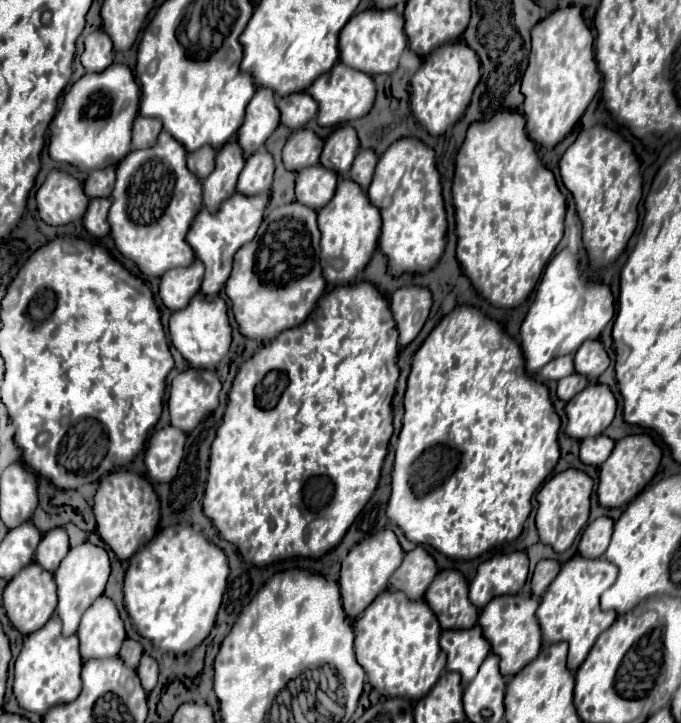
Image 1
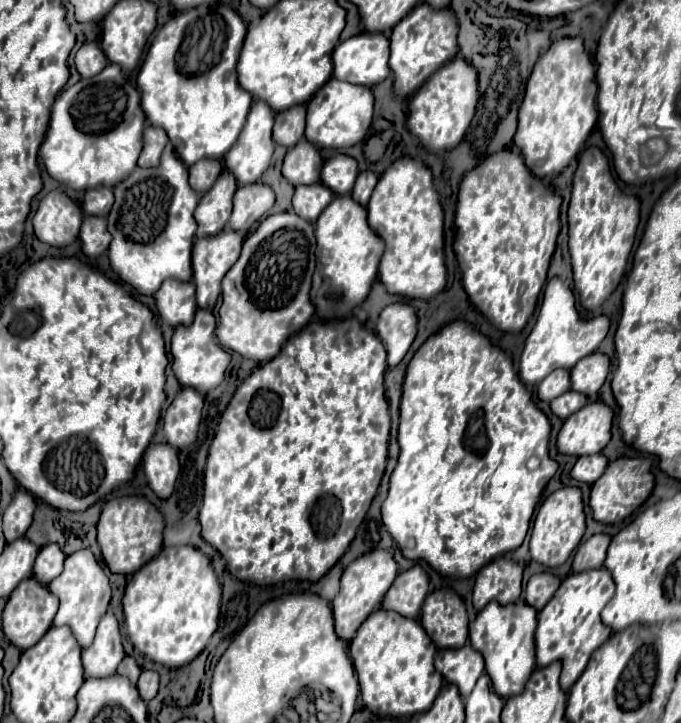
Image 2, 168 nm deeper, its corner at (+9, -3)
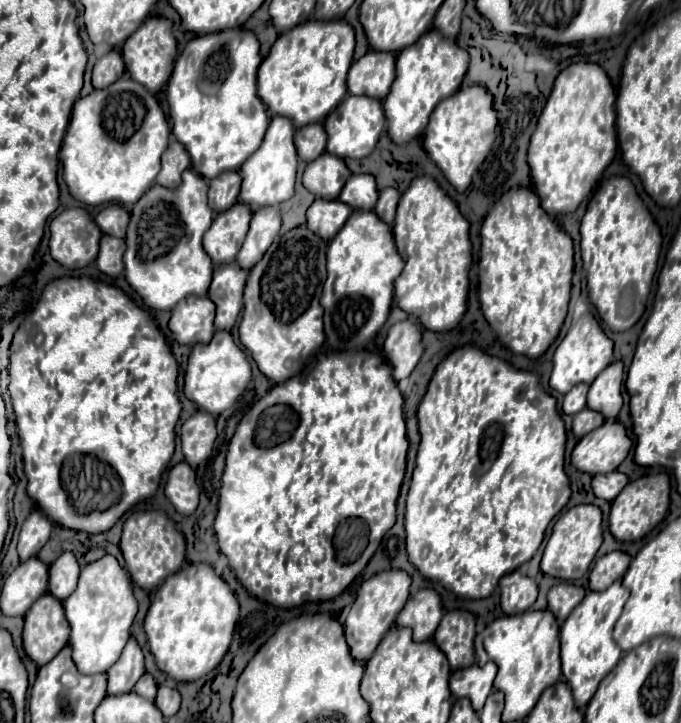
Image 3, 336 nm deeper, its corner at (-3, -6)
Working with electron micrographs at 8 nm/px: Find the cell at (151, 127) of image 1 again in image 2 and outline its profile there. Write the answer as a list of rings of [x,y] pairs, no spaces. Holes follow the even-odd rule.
[[[148,125],[148,127],[144,127],[144,139],[142,139],[142,143],[144,143],[144,147],[142,147],[138,165],[140,167],[154,167],[154,165],[158,165],[160,153],[162,153],[162,149],[168,143],[166,131],[160,129],[160,127]]]

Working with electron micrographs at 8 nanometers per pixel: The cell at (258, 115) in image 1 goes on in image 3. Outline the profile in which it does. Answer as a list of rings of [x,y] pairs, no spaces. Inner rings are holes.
[[[274,116],[270,120],[270,126],[266,130],[262,146],[244,162],[240,168],[242,174],[242,192],[240,200],[248,204],[250,208],[264,208],[264,206],[280,206],[282,202],[290,200],[294,196],[294,184],[296,184],[296,168],[298,168],[298,154],[294,146],[294,124],[284,116]]]

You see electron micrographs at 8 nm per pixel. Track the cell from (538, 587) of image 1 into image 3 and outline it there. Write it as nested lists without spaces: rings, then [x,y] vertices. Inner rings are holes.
[[[558,584],[548,592],[548,610],[562,624],[568,618],[568,614],[584,600],[584,596],[586,596],[586,590],[582,586]]]

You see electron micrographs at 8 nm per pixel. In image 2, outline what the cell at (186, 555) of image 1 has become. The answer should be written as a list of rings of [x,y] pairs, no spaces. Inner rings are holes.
[[[190,545],[162,547],[152,561],[148,561],[144,567],[132,573],[126,585],[122,599],[126,633],[134,647],[140,653],[146,653],[154,663],[160,663],[164,667],[182,667],[190,663],[206,647],[208,639],[216,631],[220,615],[220,595],[222,589],[210,563],[210,557],[206,557],[202,551]]]

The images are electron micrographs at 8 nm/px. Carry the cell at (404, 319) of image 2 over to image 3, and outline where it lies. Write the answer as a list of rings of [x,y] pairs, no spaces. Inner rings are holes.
[[[410,320],[398,322],[390,328],[384,342],[384,358],[392,366],[392,378],[400,382],[406,378],[422,356],[422,346],[418,344],[422,338],[418,326]]]

